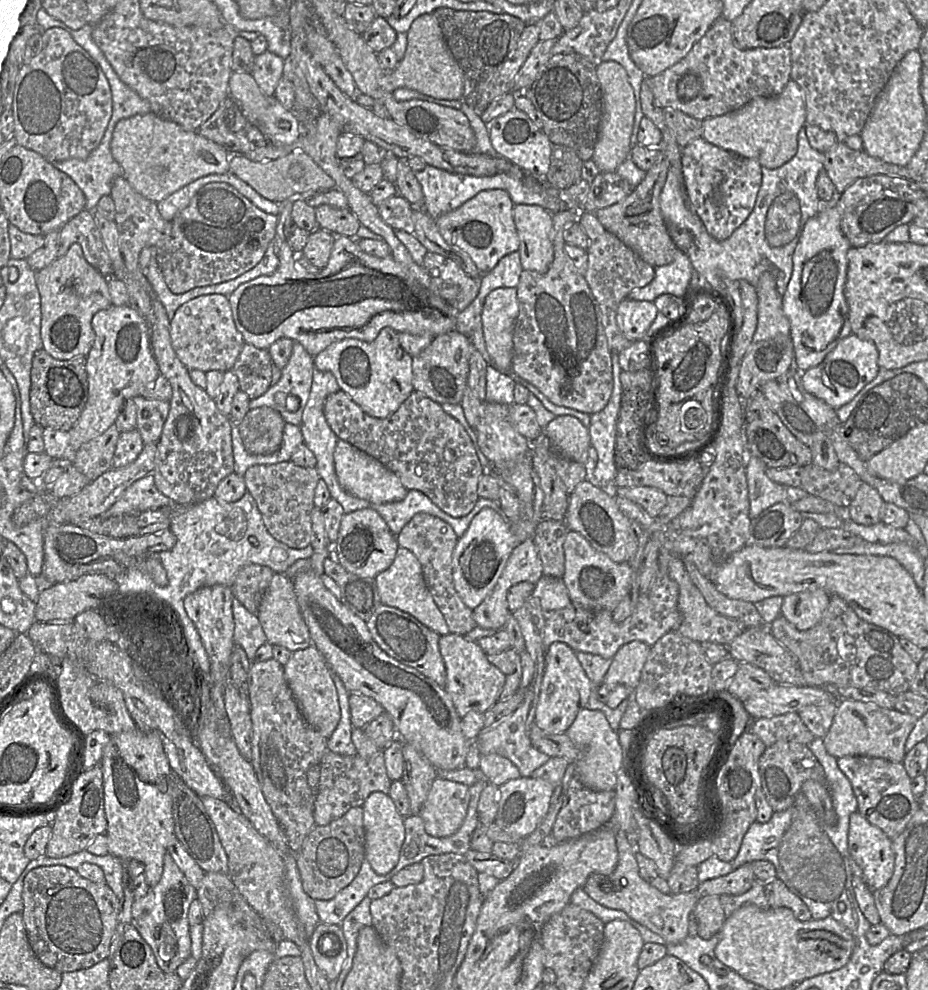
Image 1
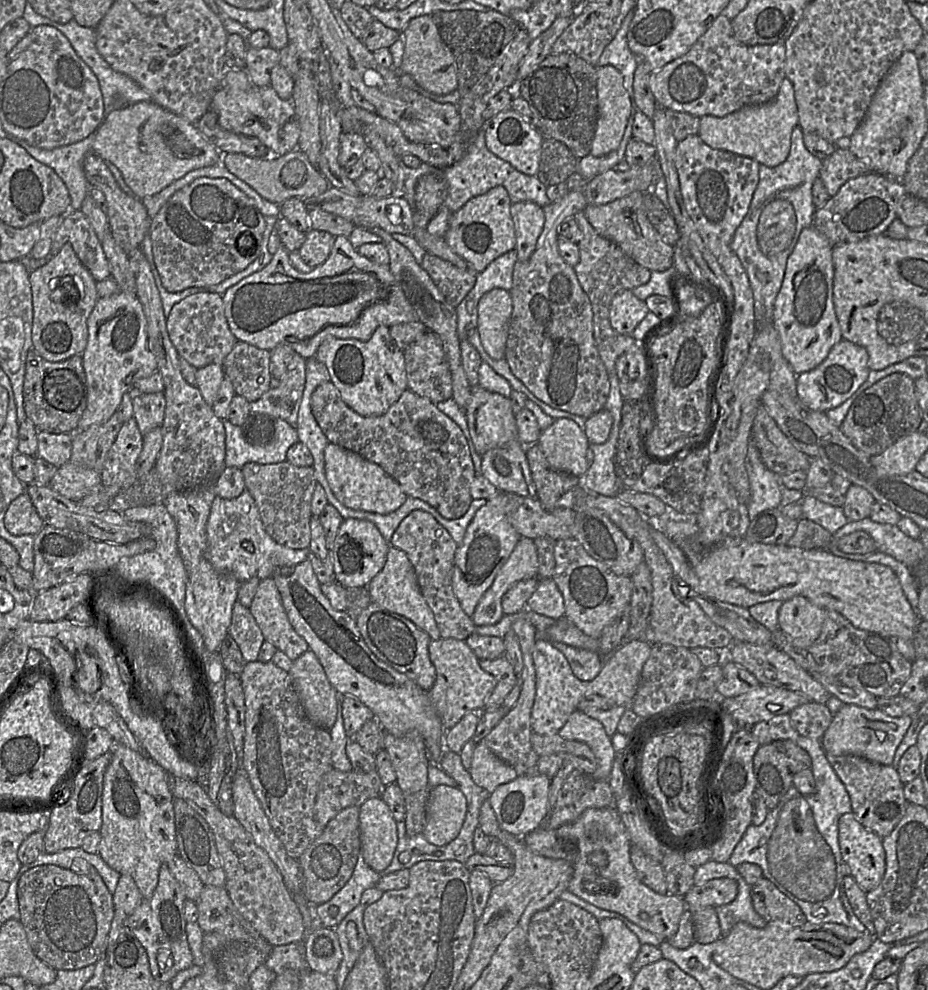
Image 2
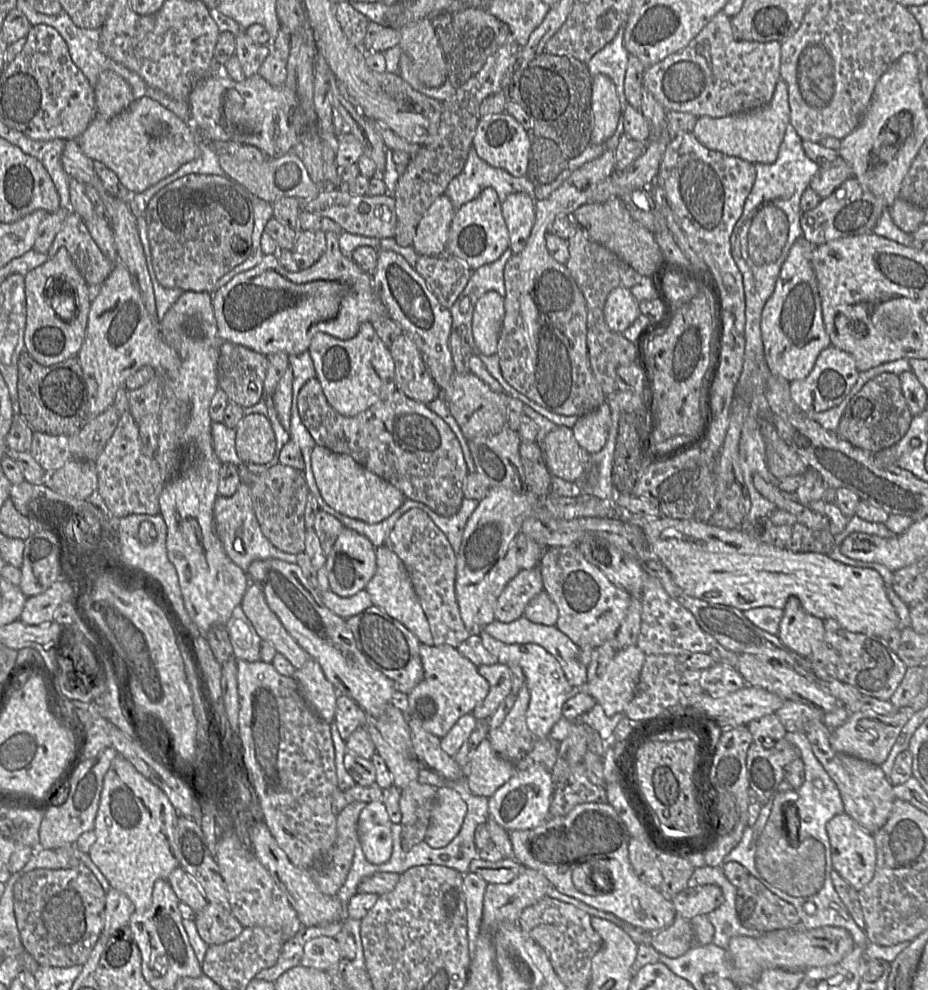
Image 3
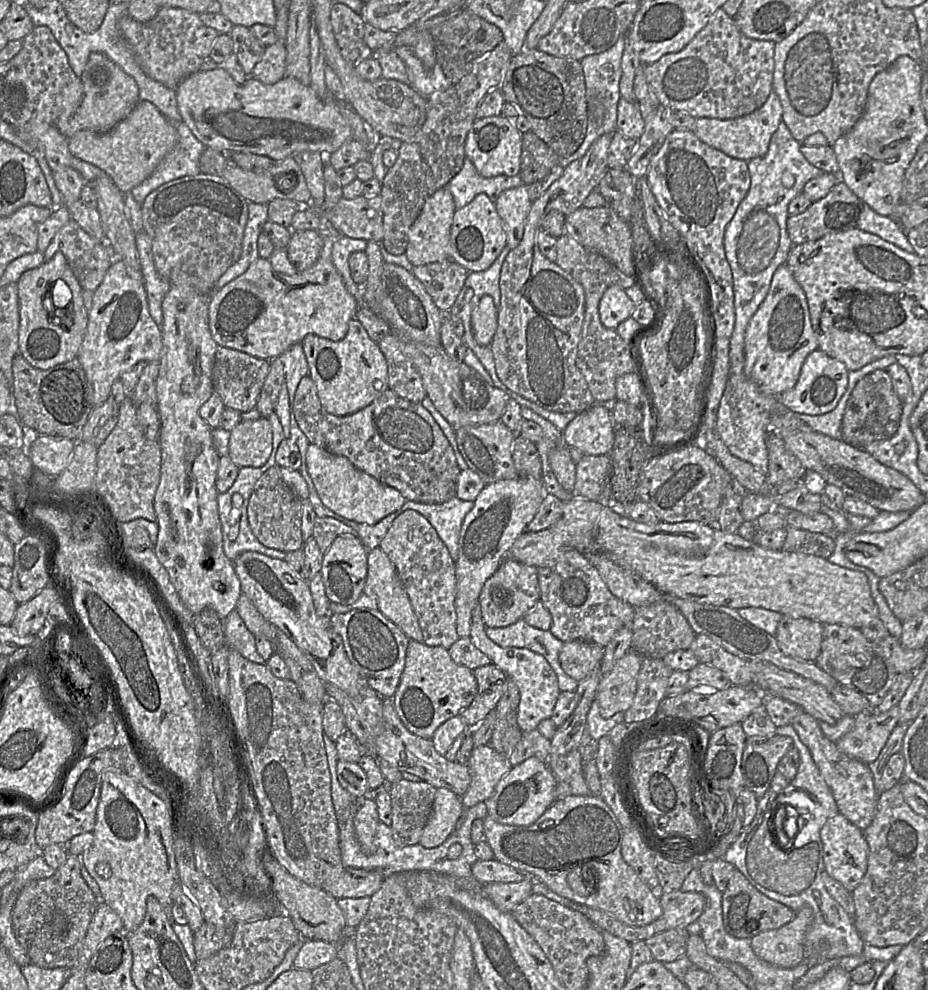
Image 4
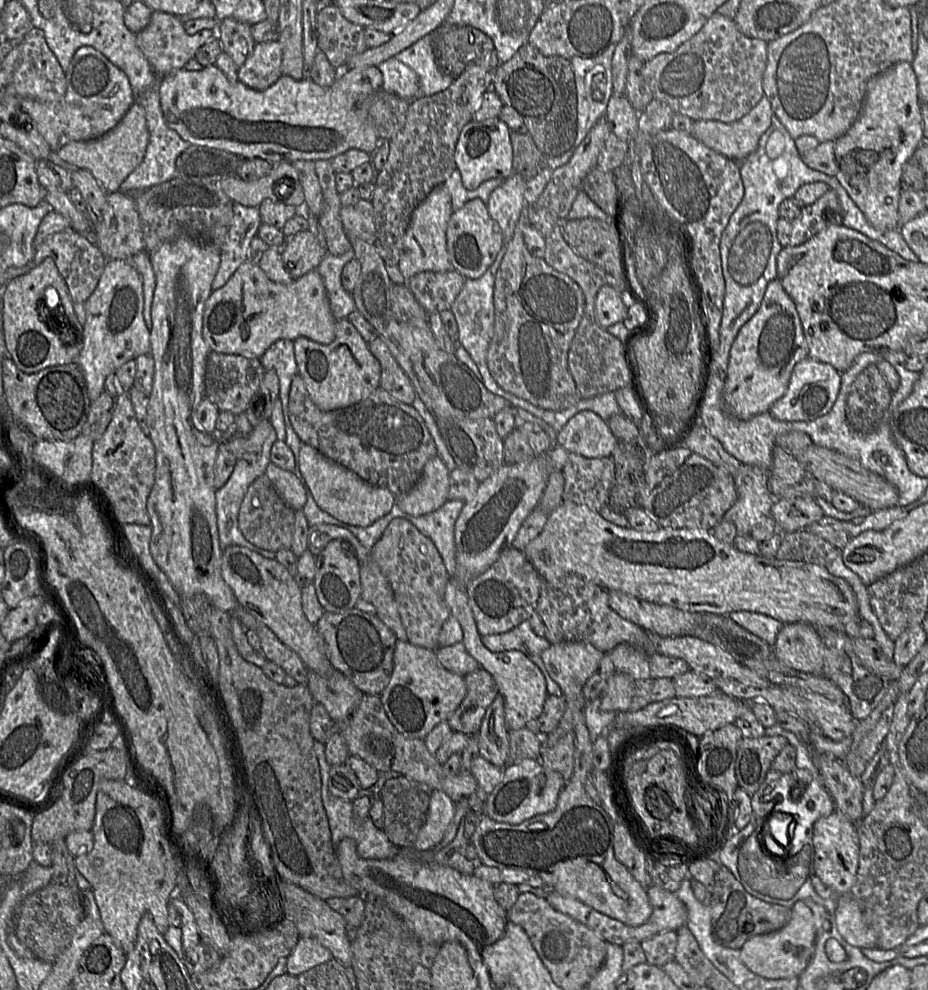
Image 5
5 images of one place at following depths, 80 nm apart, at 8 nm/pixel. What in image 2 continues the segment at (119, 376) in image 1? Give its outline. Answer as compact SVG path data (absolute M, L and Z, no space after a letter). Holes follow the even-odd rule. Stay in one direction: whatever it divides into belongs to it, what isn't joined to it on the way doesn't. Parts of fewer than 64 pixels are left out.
M119 291L97 300L87 319L88 341L83 351L83 369L86 377L87 404L78 423L77 431L86 431L107 422L117 411L125 393L133 388L134 382L151 376L158 370L158 363L148 347L147 320L136 294Z

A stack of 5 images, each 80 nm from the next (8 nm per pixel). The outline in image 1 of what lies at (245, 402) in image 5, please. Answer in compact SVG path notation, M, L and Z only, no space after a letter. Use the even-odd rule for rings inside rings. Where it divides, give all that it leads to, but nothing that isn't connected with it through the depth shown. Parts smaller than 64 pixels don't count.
M245 343L231 370L238 378L239 389L250 399L260 397L271 386L272 360L268 350Z

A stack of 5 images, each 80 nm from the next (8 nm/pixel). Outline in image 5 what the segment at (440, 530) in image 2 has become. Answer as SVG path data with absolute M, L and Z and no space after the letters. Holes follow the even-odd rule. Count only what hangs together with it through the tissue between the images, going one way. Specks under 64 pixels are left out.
M395 518L374 544L368 557L378 565L391 585L407 640L427 649L440 648L438 637L443 624L450 617L445 591L452 577L432 540L408 519Z

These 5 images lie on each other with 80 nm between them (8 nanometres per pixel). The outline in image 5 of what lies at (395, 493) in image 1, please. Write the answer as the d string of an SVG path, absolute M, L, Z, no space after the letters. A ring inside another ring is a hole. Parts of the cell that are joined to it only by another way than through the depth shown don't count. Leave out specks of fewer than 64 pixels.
M305 443L300 448L299 470L318 507L341 522L366 527L388 514L396 504L396 495L391 491L367 483Z

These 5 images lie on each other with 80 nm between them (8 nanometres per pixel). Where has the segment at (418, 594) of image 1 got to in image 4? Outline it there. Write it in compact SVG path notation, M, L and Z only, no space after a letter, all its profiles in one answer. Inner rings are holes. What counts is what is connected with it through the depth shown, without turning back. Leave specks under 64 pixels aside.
M379 547L368 551L368 573L363 593L375 600L377 609L395 623L410 639L423 641L423 634L410 599L402 585L394 564Z

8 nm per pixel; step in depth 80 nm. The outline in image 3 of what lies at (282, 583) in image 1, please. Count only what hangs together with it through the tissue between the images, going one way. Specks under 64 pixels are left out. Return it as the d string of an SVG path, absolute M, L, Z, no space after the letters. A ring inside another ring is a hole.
M250 582L240 606L263 641L271 643L277 653L286 657L296 670L304 666L309 655L269 608L260 584Z

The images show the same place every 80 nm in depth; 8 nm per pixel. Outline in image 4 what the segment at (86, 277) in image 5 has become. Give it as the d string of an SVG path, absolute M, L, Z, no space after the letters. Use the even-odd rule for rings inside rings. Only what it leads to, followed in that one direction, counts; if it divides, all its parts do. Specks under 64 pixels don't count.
M74 220L61 227L43 252L44 262L60 251L83 290L95 291L114 257L106 242L87 234Z

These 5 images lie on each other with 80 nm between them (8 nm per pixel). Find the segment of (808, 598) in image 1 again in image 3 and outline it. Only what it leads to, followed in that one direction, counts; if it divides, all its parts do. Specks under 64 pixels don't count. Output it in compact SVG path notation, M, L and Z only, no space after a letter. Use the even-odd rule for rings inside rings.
M789 597L777 634L783 645L808 658L820 647L824 634L824 620L806 612L797 597Z

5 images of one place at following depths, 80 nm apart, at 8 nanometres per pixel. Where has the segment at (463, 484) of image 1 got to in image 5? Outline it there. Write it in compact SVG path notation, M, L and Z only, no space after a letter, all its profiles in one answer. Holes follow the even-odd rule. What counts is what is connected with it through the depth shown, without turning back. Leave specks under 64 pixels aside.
M296 375L291 382L288 407L292 427L303 443L353 471L367 483L386 488L394 495L400 495L412 489L420 479L426 462L437 456L433 438L418 411L412 405L394 399L381 388L352 405L332 411L323 411L311 400L302 377Z

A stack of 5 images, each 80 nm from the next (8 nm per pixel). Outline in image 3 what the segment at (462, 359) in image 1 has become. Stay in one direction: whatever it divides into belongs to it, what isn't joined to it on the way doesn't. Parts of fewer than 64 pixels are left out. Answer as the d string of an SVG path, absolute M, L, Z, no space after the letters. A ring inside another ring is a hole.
M408 334L396 338L389 351L395 364L397 391L424 404L441 397L442 389L433 380L420 350Z

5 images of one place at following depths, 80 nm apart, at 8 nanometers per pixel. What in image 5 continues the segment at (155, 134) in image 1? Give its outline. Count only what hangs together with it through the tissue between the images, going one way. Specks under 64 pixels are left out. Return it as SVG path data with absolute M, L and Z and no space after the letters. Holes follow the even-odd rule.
M135 103L117 126L99 139L91 141L72 141L58 152L60 159L89 171L107 193L120 192L120 185L142 162L149 142L145 109Z

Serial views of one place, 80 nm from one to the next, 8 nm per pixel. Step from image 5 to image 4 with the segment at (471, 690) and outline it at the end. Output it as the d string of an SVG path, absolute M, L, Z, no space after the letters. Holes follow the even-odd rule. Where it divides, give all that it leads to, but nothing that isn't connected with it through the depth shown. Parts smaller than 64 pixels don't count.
M494 664L473 670L477 680L477 693L472 703L459 716L467 729L478 726L495 709L507 688L507 675Z

